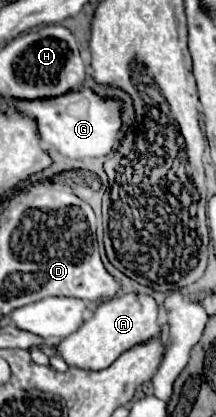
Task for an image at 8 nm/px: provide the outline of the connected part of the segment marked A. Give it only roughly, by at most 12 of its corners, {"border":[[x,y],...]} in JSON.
{"border":[[147,294],[101,302],[55,344],[71,368],[103,370],[159,336]]}

